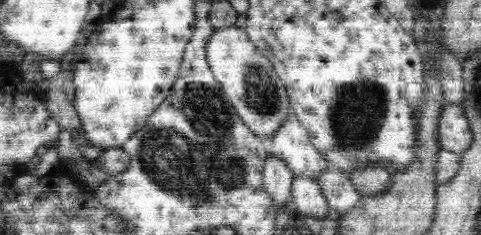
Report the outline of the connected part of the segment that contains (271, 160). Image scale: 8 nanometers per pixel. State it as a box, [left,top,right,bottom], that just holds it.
[263,156,294,210]

